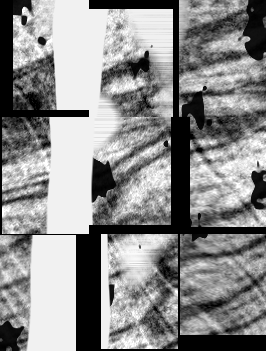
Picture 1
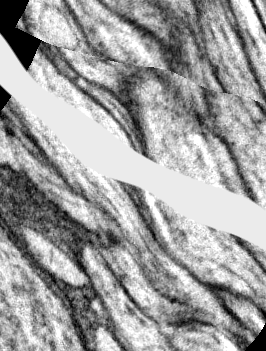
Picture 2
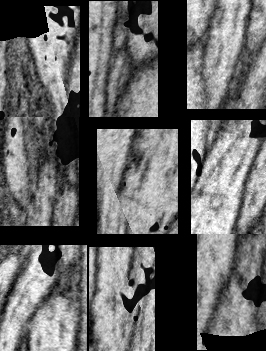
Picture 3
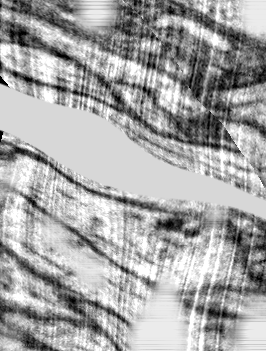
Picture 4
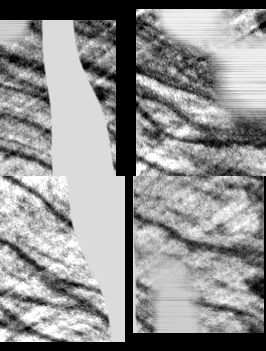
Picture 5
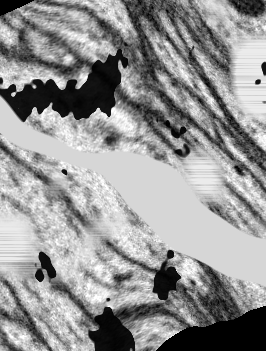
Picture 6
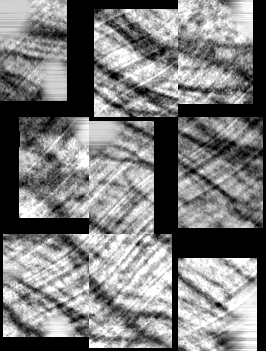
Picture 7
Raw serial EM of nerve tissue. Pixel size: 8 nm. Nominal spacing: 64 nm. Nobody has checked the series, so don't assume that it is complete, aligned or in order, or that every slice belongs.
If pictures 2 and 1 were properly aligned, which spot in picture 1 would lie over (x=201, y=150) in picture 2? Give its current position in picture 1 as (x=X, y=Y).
(x=150, y=205)

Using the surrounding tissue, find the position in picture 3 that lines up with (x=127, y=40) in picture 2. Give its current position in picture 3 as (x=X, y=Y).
(x=220, y=84)

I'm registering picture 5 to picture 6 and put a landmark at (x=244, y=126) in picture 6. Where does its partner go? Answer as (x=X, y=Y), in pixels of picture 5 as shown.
(x=153, y=70)

